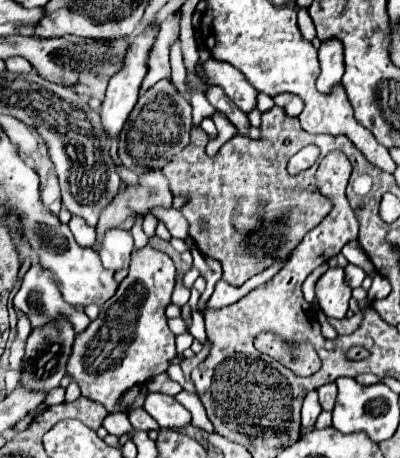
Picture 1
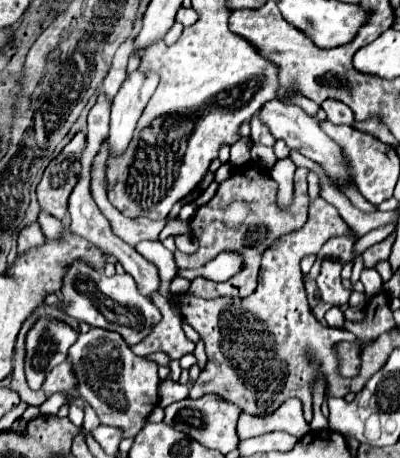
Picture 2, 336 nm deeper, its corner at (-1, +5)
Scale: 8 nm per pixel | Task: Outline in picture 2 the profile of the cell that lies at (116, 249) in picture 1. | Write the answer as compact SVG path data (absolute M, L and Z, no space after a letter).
M135 69L127 75L121 89L117 91L111 107L111 133L109 133L109 147L115 155L121 155L135 131L137 119L141 117L151 93L157 89L159 75L157 73L143 73Z

